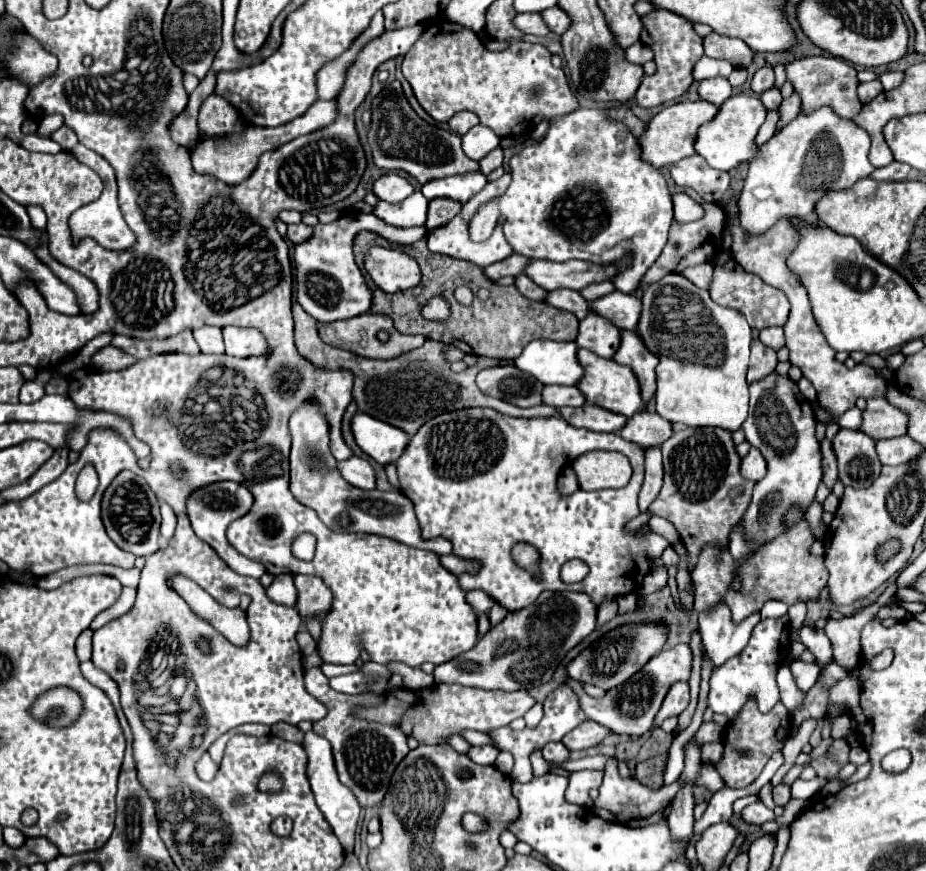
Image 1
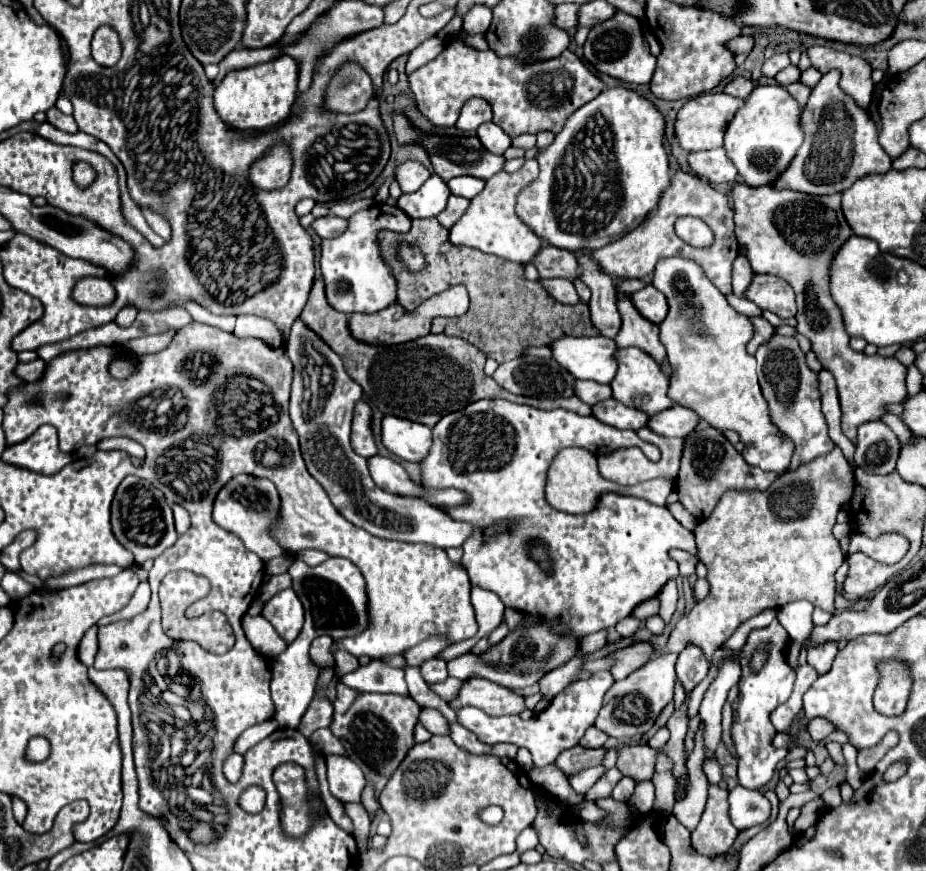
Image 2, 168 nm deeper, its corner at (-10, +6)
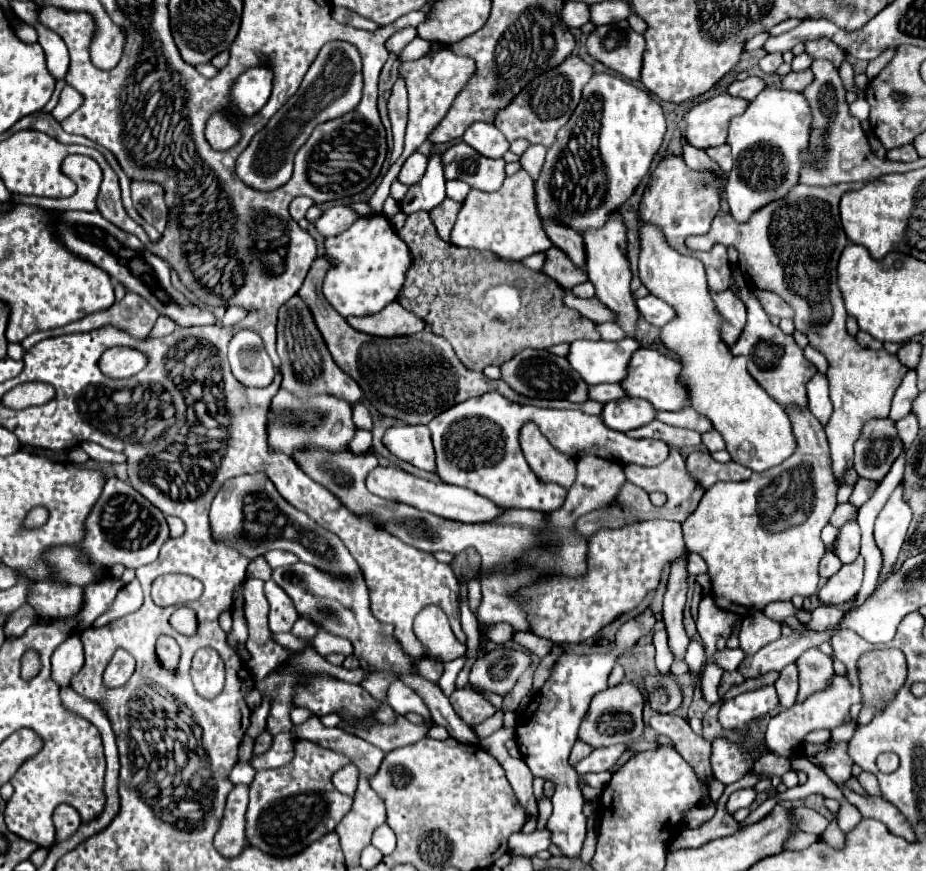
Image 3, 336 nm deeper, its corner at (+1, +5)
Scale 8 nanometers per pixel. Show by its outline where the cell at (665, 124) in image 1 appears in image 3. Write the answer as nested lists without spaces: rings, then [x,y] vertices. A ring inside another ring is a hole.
[[[719,93],[707,101],[697,103],[685,113],[685,139],[697,149],[709,149],[725,143],[727,123],[731,117],[741,115],[749,101],[731,97],[729,93]]]

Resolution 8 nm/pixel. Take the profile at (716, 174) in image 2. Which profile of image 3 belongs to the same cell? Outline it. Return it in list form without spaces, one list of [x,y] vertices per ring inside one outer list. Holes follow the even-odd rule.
[[[729,145],[709,147],[709,149],[705,149],[705,153],[707,153],[713,161],[717,161],[719,167],[721,167],[725,173],[729,173],[729,169],[731,169],[731,165],[733,165],[733,157],[731,157],[731,149],[729,149]]]

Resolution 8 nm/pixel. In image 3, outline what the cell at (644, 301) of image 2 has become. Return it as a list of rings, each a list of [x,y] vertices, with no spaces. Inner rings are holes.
[[[653,295],[641,297],[635,303],[637,303],[637,309],[639,309],[641,317],[647,323],[655,325],[655,327],[663,327],[665,323],[669,323],[673,319],[673,309],[665,301],[661,301],[661,299],[653,297]]]

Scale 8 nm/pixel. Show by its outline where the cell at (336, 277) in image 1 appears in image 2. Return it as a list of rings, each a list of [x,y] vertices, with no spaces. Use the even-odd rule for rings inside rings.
[[[374,204],[368,210],[356,212],[350,218],[350,226],[342,236],[332,240],[322,240],[320,268],[326,282],[326,298],[332,308],[354,314],[354,312],[378,312],[396,302],[396,278],[392,276],[390,266],[384,262],[378,244],[378,232],[408,232],[410,218],[398,208],[388,204]]]

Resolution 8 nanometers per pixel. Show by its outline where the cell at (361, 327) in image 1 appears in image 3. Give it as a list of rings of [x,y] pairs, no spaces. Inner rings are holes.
[[[397,301],[389,303],[377,315],[347,317],[347,323],[357,331],[375,337],[401,337],[401,335],[419,333],[423,329],[423,321],[415,317],[411,311],[403,309]]]

